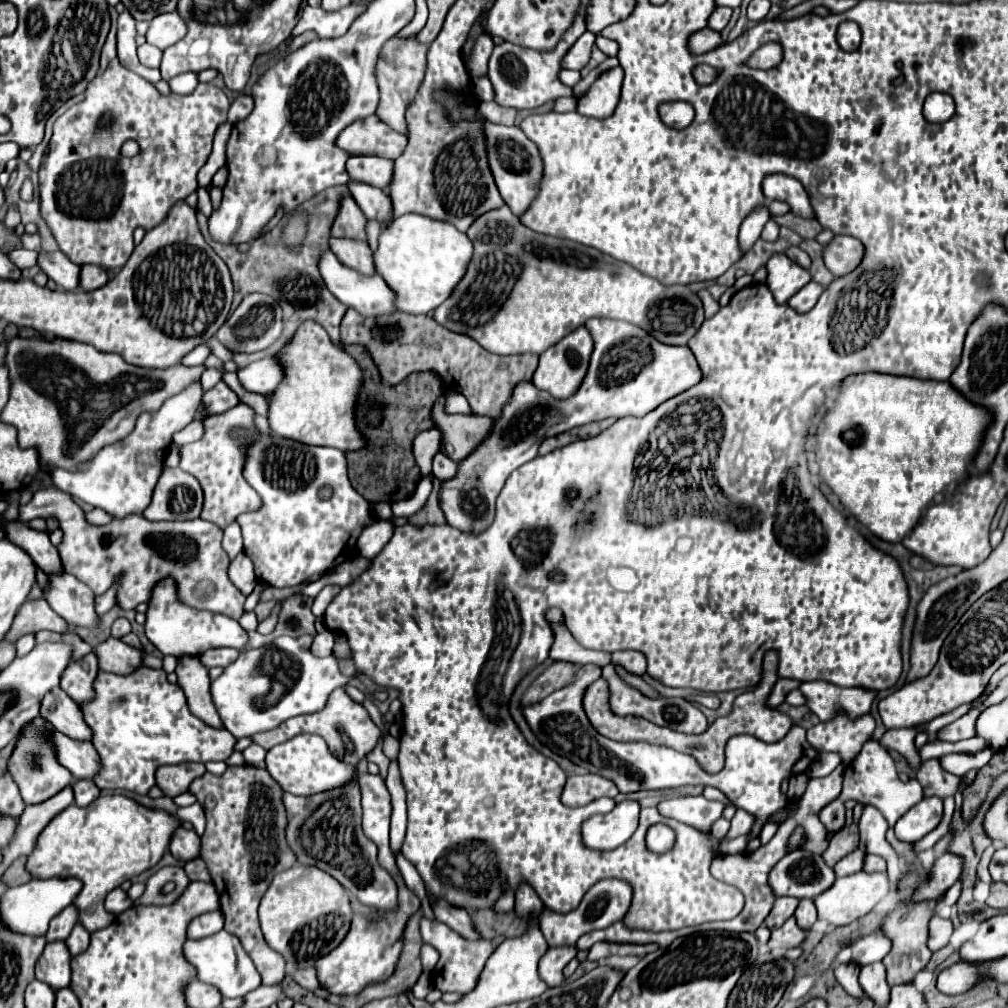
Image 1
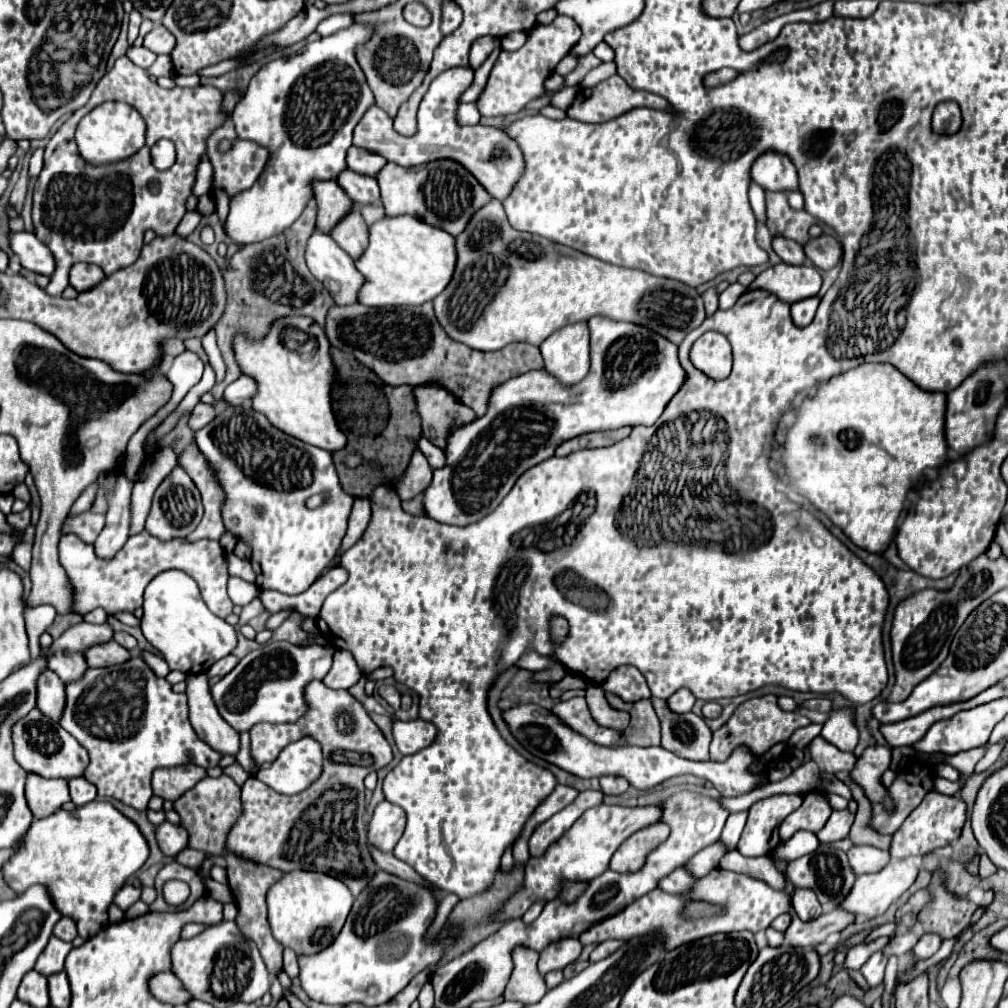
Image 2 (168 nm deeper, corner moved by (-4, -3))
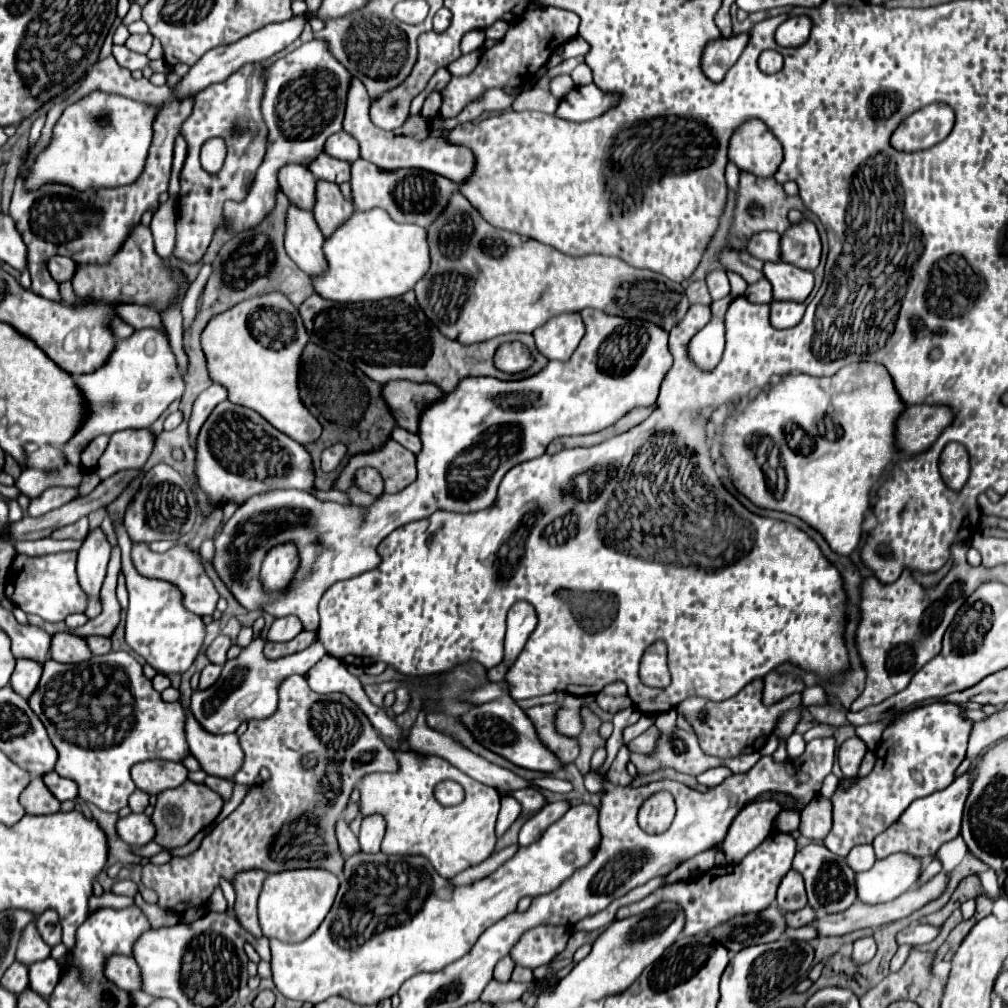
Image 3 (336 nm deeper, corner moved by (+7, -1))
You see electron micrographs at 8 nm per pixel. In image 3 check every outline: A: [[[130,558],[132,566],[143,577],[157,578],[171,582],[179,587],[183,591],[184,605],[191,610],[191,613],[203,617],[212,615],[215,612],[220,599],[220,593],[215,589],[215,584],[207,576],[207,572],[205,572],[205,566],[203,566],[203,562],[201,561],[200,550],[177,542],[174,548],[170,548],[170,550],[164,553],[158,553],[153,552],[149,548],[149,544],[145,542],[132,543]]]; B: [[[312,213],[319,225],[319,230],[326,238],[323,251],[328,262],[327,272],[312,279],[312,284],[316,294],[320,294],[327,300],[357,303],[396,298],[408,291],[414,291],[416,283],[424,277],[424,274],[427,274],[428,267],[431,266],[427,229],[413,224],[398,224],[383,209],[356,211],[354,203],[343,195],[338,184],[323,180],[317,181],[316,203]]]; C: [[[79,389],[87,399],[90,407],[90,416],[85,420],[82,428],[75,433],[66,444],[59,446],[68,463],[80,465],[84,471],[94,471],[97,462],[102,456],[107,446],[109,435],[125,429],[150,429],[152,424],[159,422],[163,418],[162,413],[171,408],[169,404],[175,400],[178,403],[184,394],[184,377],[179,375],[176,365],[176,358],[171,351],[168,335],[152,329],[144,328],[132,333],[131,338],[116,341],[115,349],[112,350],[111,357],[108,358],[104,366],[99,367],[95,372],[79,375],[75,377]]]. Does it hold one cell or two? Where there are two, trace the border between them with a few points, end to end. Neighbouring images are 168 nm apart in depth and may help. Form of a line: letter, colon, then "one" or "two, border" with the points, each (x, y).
A: one
B: two, border (354, 209), (333, 233), (326, 238)
C: two, border (108, 435), (98, 435), (80, 453), (79, 461), (81, 465)

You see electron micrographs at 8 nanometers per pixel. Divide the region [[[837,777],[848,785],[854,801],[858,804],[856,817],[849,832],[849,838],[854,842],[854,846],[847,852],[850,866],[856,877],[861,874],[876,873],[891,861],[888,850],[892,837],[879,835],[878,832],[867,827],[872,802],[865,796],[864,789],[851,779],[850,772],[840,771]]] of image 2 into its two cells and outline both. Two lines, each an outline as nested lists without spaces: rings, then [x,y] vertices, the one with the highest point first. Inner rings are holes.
[[[848,771],[838,772],[837,777],[838,780],[841,780],[848,785],[854,801],[858,804],[857,812],[855,814],[856,817],[849,832],[850,840],[854,842],[854,845],[869,845],[889,850],[892,837],[889,835],[879,835],[878,832],[867,827],[868,814],[872,802],[865,796],[864,789],[851,779],[850,772]]]
[[[854,845],[848,850],[847,856],[856,877],[861,874],[876,873],[891,861],[887,849],[869,845]]]

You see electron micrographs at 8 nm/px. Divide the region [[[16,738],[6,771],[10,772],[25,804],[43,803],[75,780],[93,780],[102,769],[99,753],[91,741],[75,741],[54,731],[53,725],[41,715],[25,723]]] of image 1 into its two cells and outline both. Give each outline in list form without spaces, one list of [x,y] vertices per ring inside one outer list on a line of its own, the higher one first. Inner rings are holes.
[[[37,715],[30,722],[25,723],[16,736],[17,742],[15,742],[14,749],[7,760],[6,771],[10,772],[25,804],[43,803],[75,782],[72,773],[58,761],[53,732],[53,725],[50,725],[46,718]]]
[[[54,731],[53,742],[57,746],[58,761],[72,773],[74,780],[93,780],[102,769],[99,753],[91,741],[75,741]]]

